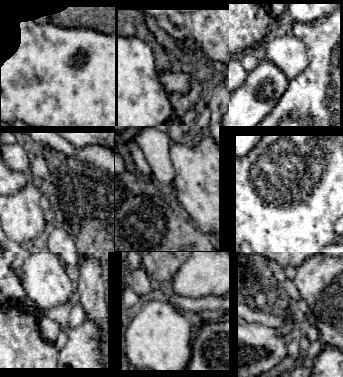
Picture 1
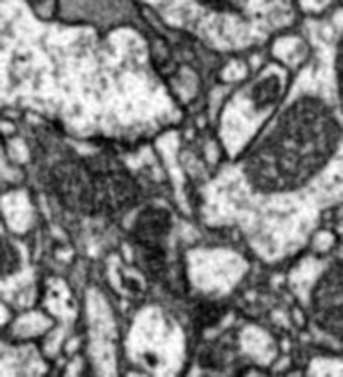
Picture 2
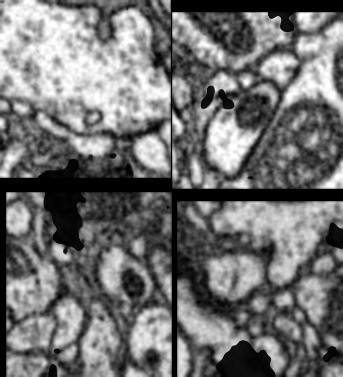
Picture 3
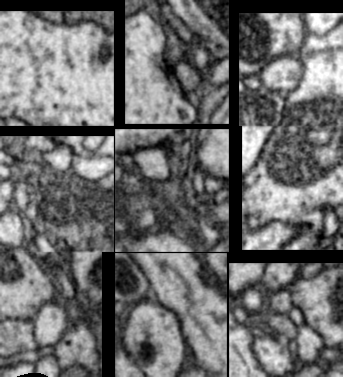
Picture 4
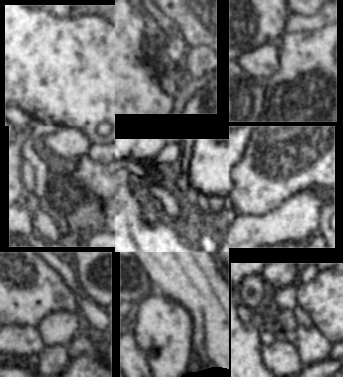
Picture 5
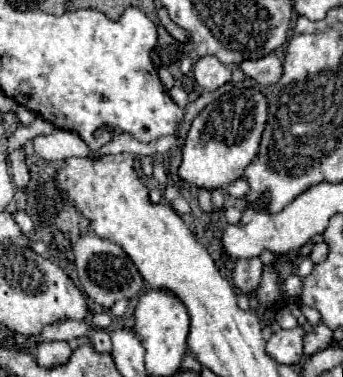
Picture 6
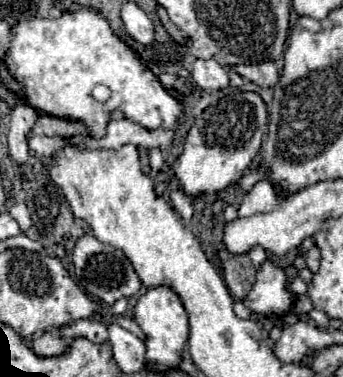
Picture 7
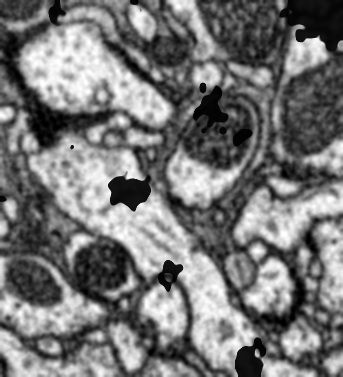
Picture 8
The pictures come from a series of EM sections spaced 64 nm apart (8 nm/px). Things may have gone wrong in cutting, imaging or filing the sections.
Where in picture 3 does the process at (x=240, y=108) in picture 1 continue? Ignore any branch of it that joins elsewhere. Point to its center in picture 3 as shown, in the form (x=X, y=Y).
(x=236, y=126)

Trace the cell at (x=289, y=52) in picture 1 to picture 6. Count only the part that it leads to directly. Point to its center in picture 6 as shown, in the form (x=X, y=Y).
(x=268, y=71)

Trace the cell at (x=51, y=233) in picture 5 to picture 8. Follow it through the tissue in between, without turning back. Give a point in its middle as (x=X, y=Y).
(x=9, y=206)

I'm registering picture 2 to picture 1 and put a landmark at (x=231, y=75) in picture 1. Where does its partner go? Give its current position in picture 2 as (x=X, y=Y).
(x=240, y=71)

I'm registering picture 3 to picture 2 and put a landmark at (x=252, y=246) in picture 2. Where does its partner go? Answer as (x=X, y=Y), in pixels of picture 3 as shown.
(x=259, y=259)

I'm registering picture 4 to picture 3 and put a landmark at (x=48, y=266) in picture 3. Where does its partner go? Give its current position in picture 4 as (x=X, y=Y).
(x=30, y=263)

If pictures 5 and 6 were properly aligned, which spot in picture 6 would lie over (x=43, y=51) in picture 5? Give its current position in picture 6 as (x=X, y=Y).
(x=38, y=46)

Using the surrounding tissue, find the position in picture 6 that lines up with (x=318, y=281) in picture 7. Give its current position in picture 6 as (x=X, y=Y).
(x=319, y=281)

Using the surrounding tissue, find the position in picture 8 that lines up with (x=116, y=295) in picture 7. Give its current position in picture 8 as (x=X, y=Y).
(x=116, y=296)

